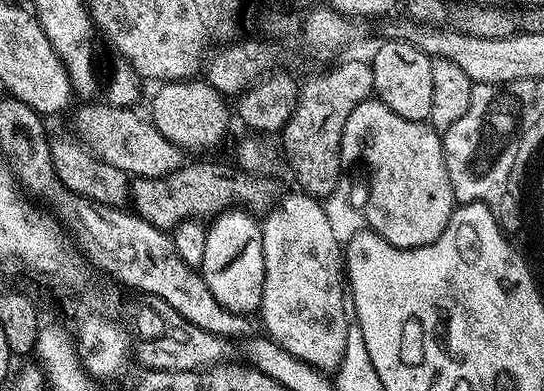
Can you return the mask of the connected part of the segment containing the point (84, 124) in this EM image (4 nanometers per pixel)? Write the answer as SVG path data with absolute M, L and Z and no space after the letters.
M100 102L76 108L74 133L101 161L113 164L113 168L121 168L121 172L135 178L160 178L184 165L184 151L165 140L150 117L143 115L142 118L135 108L127 109Z

